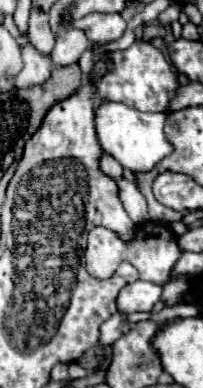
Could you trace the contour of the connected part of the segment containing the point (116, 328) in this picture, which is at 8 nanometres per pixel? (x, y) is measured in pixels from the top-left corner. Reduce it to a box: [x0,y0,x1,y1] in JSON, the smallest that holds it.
[98,312,130,348]

